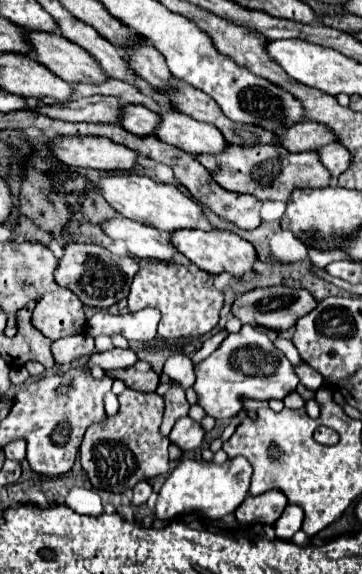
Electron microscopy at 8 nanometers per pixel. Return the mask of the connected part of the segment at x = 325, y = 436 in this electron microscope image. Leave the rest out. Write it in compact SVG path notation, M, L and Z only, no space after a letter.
M326 426L318 427L313 436L315 436L315 440L317 440L319 444L325 444L325 446L331 446L331 444L339 442L339 435L337 432Z

